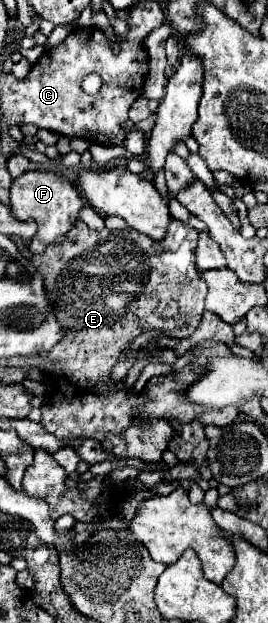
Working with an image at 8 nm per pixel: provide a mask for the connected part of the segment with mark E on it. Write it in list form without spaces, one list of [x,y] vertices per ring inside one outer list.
[[[170,219],[170,229],[162,241],[154,241],[138,231],[90,231],[82,221],[70,229],[60,245],[52,245],[40,255],[30,255],[36,269],[42,273],[46,281],[46,297],[54,309],[56,319],[66,329],[66,341],[58,343],[44,357],[58,361],[54,367],[54,377],[62,379],[60,385],[68,387],[68,383],[82,385],[92,389],[96,395],[104,395],[112,401],[102,403],[60,403],[60,405],[44,405],[42,407],[42,425],[48,433],[52,433],[60,441],[72,439],[96,439],[102,441],[104,433],[124,433],[132,421],[132,413],[144,405],[142,397],[128,397],[122,389],[122,383],[110,381],[110,371],[118,363],[118,355],[128,347],[128,343],[144,331],[160,329],[168,331],[172,337],[190,337],[200,325],[206,297],[206,283],[196,273],[194,249],[196,249],[198,231],[188,223],[178,219]]]

